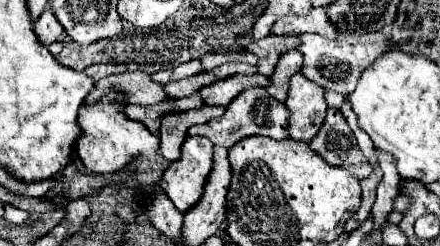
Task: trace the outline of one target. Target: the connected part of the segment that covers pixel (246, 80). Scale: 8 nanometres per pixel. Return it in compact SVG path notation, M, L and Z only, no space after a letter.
M234 75L224 81L216 81L204 89L200 89L200 95L206 105L220 105L228 107L230 101L234 101L242 91L250 87L268 87L272 81L262 75Z

